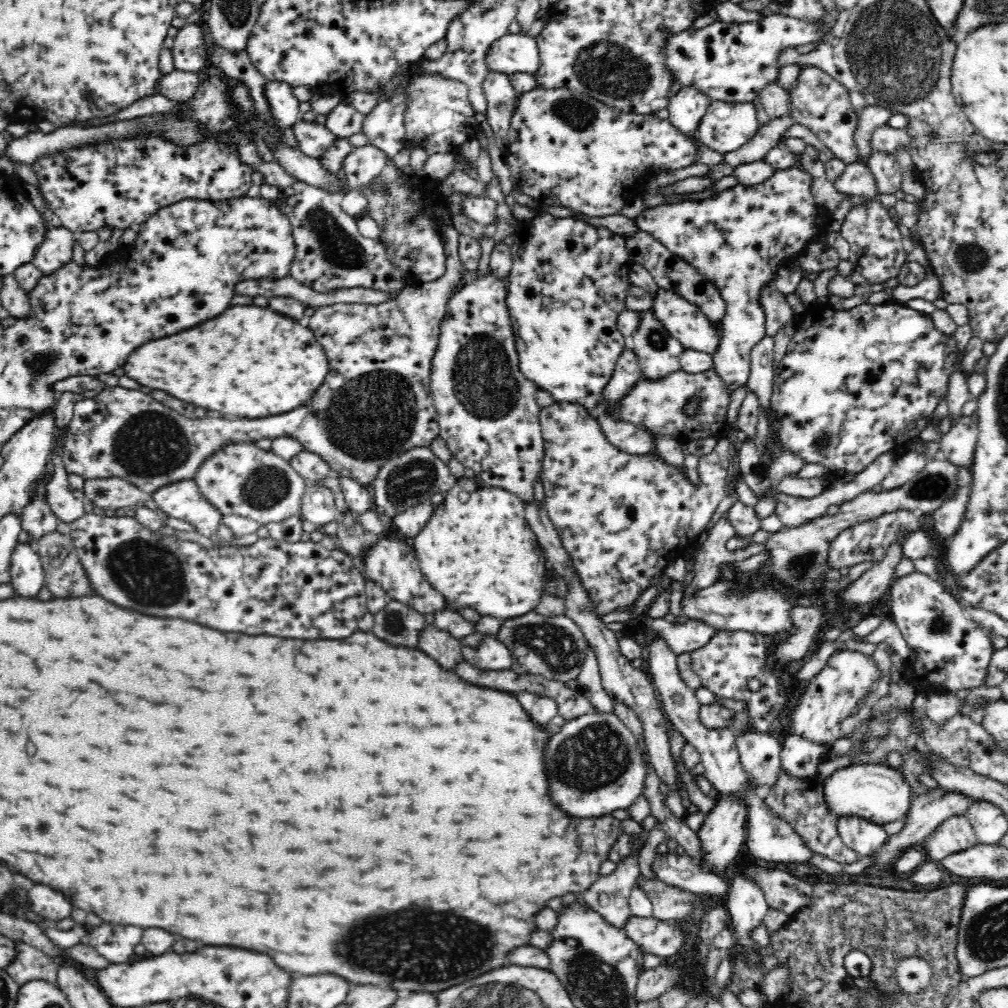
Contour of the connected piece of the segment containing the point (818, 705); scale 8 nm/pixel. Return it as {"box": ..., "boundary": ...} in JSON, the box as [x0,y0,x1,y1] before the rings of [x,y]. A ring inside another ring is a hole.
{"box":[790,649,882,743],"boundary":[[[847,649],[832,654],[822,672],[809,680],[805,692],[793,707],[790,720],[794,732],[791,735],[802,736],[814,743],[834,742],[843,735],[840,722],[864,705],[874,694],[880,678],[882,674],[872,655]]]}

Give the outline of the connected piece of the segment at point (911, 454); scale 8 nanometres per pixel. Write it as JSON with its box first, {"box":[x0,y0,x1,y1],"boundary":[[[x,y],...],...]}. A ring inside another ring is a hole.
{"box":[881,450,928,490],"boundary":[[[909,450],[900,455],[894,464],[890,474],[881,483],[883,490],[893,490],[907,484],[925,468],[928,460],[923,454]]]}

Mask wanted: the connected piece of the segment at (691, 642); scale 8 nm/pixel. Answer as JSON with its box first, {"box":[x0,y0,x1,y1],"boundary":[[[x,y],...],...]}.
{"box":[641,618,718,655],"boundary":[[[648,618],[641,631],[646,634],[648,642],[650,637],[660,635],[668,643],[668,647],[678,655],[706,646],[716,636],[718,629],[694,619],[684,623],[670,623],[664,618]]]}

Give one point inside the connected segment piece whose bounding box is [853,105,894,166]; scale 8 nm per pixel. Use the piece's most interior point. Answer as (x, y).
(872, 116)

